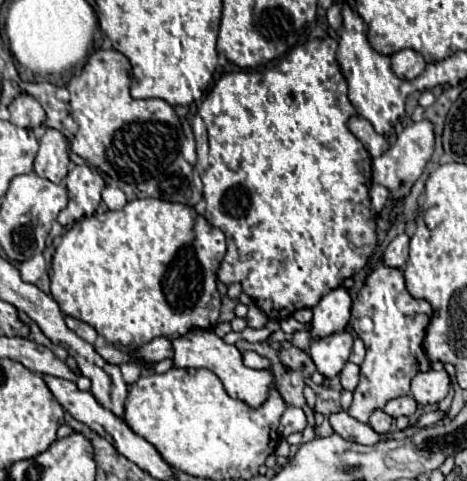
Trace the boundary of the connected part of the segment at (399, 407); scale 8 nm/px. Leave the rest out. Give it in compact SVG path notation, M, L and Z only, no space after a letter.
M402 396L402 398L394 398L392 402L388 402L384 406L384 412L390 414L392 418L398 418L398 416L412 416L416 412L418 404L412 396Z

